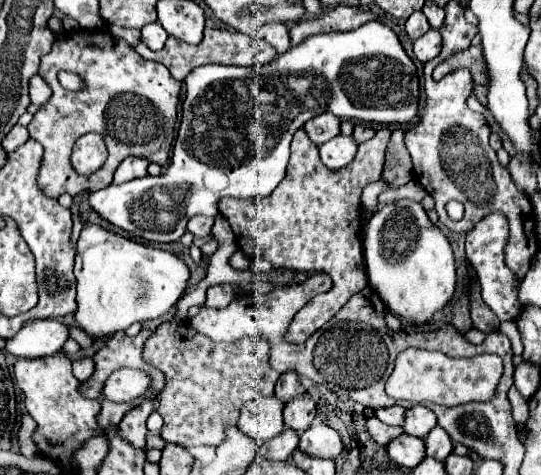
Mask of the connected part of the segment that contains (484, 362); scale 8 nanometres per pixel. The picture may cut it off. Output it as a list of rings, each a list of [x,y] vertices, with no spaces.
[[[403,350],[395,360],[395,370],[385,384],[385,392],[395,400],[409,400],[415,404],[433,402],[441,406],[459,406],[467,402],[489,400],[501,374],[503,362],[495,354],[483,354],[475,358],[449,358],[441,352]]]

